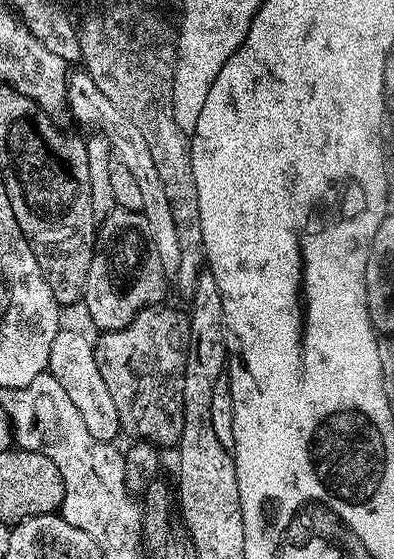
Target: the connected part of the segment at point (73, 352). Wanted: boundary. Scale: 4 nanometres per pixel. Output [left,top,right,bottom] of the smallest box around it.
[48,330,123,442]

